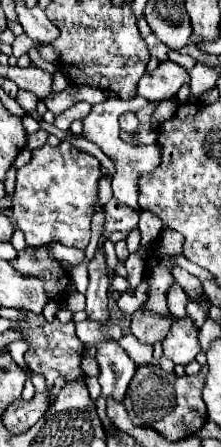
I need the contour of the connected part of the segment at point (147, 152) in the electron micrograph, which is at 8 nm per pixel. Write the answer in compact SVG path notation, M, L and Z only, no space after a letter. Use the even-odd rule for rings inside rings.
M135 97L131 100L125 101L125 99L107 99L103 103L97 103L93 105L91 113L83 119L83 135L93 141L95 145L101 147L101 151L113 161L115 165L115 175L113 175L113 181L111 181L111 187L113 187L113 195L119 203L131 207L133 211L141 211L139 205L137 205L137 191L139 191L139 177L141 173L153 173L159 163L161 163L161 149L157 147L157 143L153 145L139 145L139 147L133 147L125 141L121 141L119 137L119 125L117 125L117 111L119 111L119 116L127 111L136 113L148 104L147 99L143 97Z

